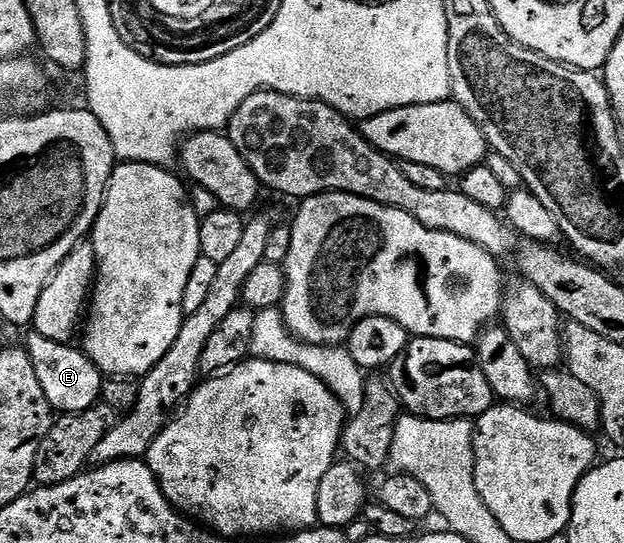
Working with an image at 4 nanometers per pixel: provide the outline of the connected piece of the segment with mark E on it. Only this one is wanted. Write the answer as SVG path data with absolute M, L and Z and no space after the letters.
M34 332L28 334L25 349L29 360L33 360L33 372L37 372L41 392L45 392L45 400L49 400L52 411L63 416L80 414L102 399L105 375L78 345L49 340Z

